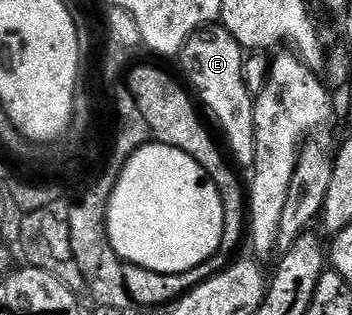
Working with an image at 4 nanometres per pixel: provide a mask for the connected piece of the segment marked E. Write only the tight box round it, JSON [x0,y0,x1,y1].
[180,24,256,167]

